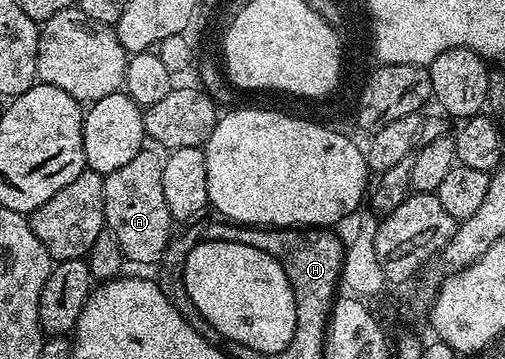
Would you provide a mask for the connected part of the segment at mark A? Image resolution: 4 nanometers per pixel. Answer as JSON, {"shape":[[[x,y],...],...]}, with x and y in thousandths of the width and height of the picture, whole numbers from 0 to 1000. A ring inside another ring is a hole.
{"shape":[[[281,418],[250,462],[206,493],[206,618],[212,643],[234,663],[248,727],[307,738],[345,655],[345,616],[321,540],[319,426]]]}

